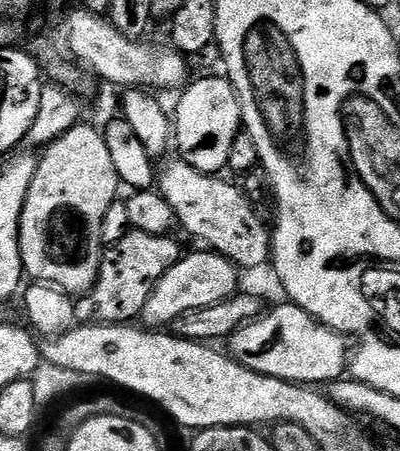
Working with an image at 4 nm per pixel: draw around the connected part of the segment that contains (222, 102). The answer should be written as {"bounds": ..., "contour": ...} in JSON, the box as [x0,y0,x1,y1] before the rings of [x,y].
{"bounds":[173,76,241,175],"contour":[[[226,76],[203,77],[194,81],[178,94],[179,106],[175,113],[173,109],[173,141],[176,146],[179,144],[178,156],[189,163],[189,167],[219,175],[227,169],[233,139],[241,132],[239,100]]]}

